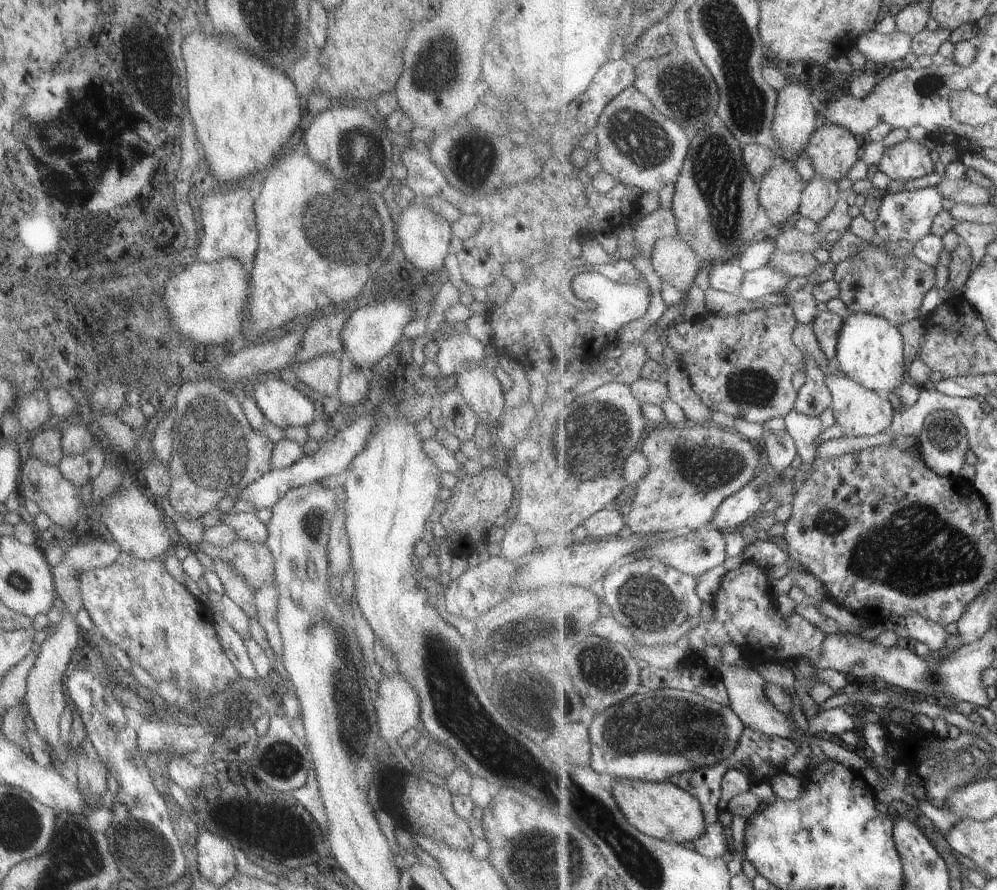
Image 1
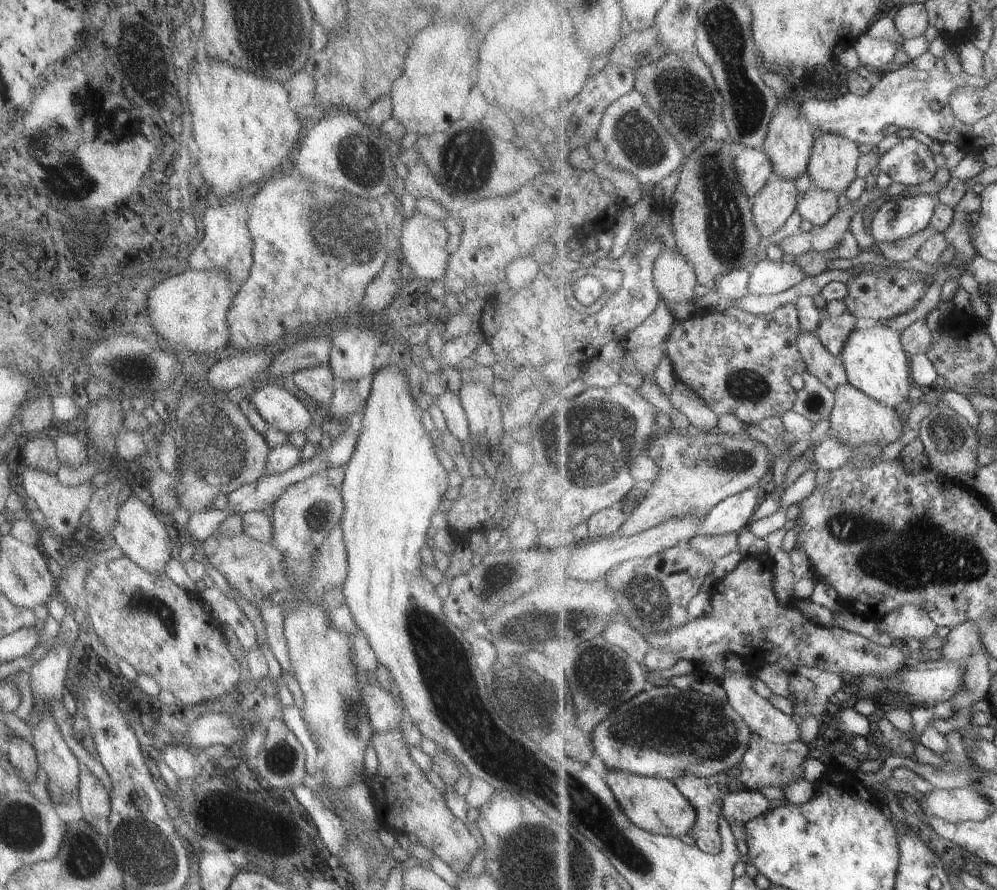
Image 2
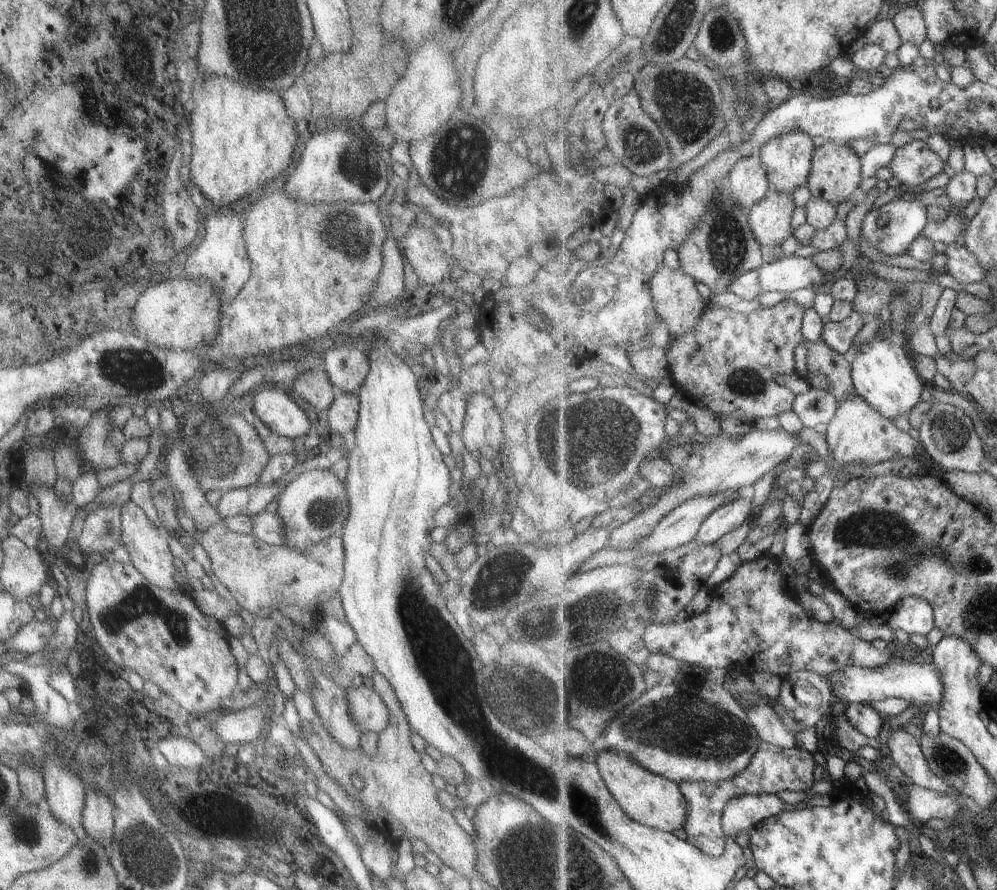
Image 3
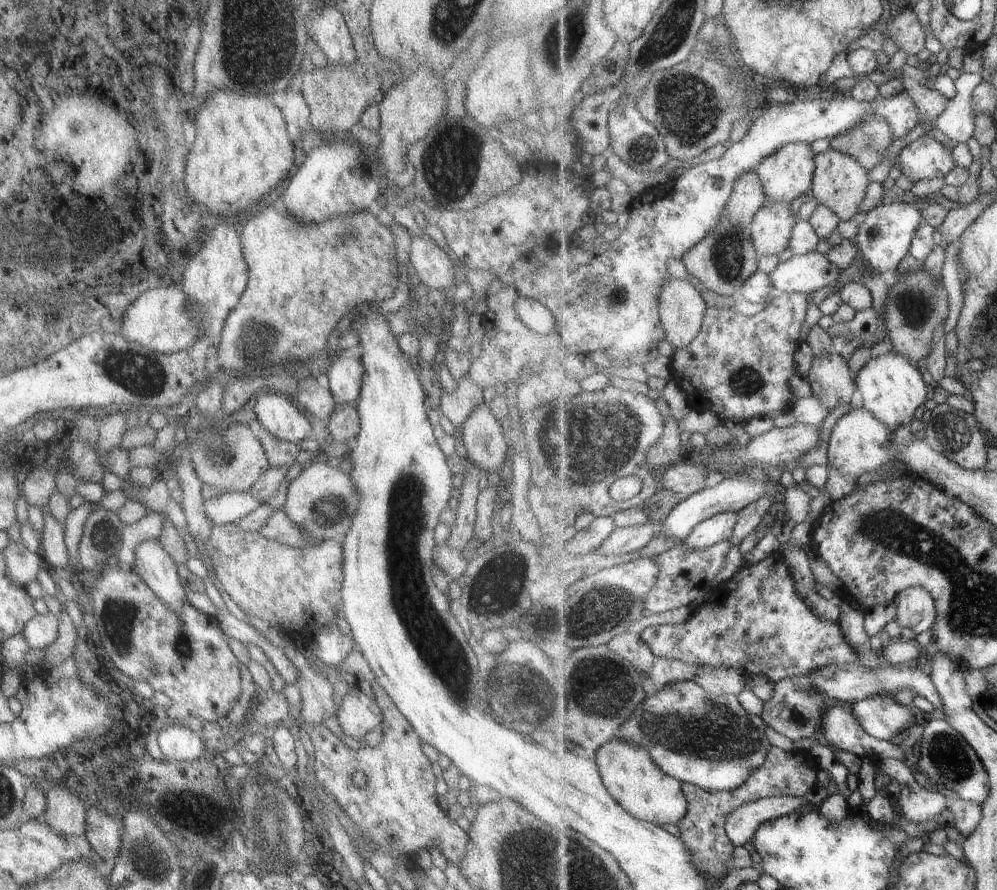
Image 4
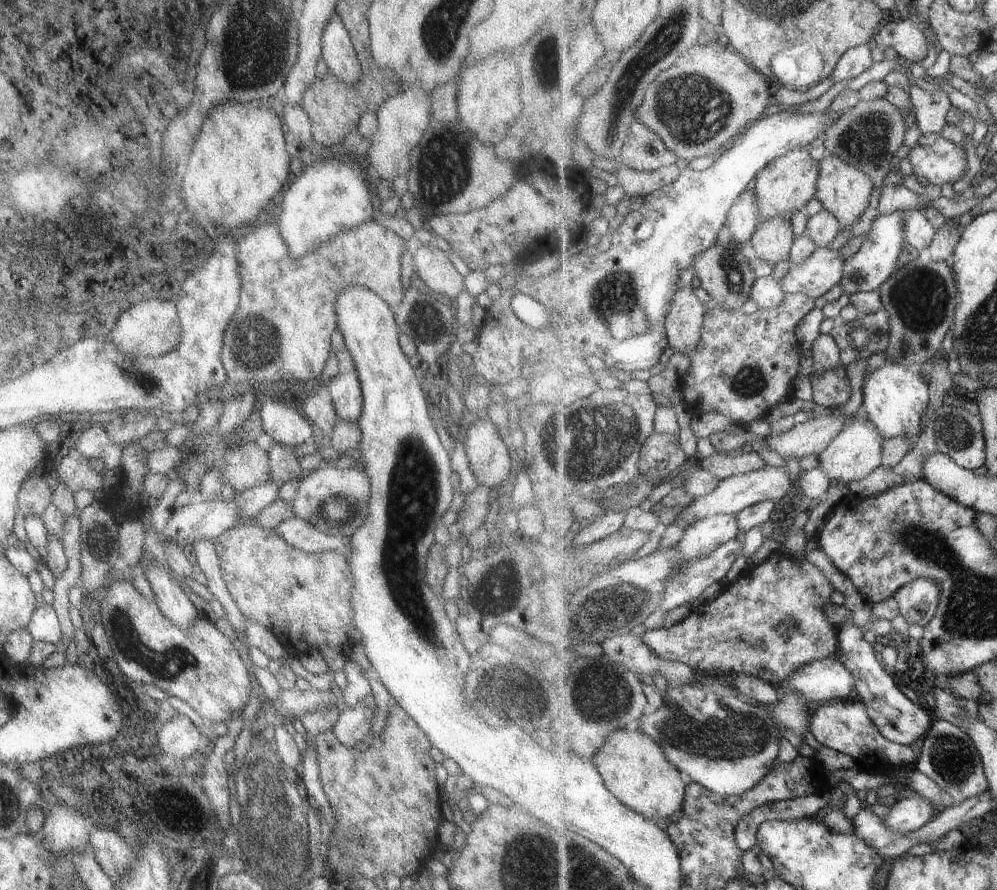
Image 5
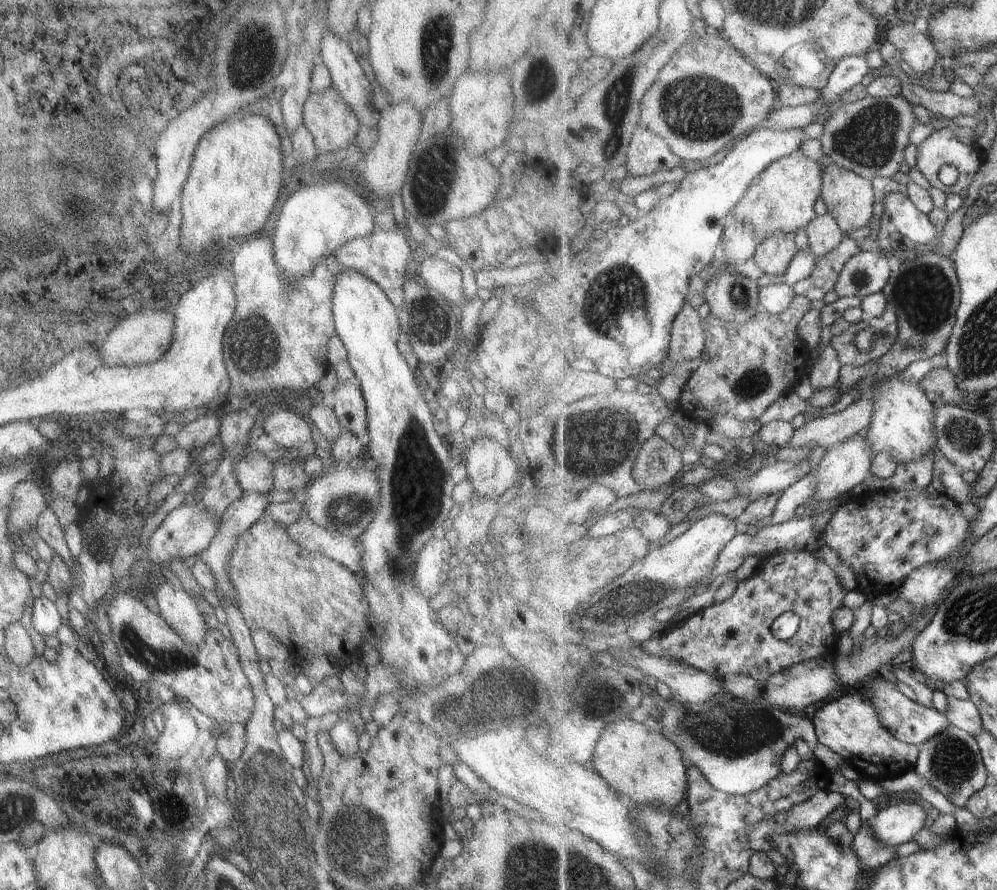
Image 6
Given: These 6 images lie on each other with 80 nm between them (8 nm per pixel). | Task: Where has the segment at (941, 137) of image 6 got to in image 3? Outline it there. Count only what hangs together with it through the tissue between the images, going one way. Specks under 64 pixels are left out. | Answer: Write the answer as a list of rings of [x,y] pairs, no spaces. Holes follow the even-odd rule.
[[[915,139],[900,146],[887,170],[905,185],[919,186],[931,180],[935,174],[945,172],[945,161],[931,150],[926,141]]]

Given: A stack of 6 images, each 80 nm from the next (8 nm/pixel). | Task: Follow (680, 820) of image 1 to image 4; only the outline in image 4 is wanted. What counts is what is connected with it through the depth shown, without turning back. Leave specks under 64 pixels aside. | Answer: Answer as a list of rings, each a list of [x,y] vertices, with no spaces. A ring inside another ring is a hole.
[[[617,736],[590,748],[598,762],[604,785],[617,802],[637,818],[655,824],[677,824],[688,811],[688,800],[682,782],[667,774],[652,757],[650,750],[639,743]]]

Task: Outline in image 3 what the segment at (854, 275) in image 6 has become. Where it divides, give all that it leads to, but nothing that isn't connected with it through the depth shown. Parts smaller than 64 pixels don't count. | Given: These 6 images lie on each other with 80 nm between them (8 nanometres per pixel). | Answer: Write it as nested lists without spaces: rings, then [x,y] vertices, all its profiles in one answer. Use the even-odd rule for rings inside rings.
[[[893,199],[867,213],[862,224],[862,234],[864,240],[883,255],[899,256],[908,253],[913,241],[924,232],[928,222],[928,207],[921,202]]]

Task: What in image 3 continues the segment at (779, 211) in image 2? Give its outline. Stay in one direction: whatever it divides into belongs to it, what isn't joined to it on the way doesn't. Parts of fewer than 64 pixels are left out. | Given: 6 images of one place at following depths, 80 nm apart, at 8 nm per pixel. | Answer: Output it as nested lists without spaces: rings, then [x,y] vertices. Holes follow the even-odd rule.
[[[773,190],[752,208],[749,218],[752,232],[764,249],[781,246],[793,234],[793,212],[791,195]]]

